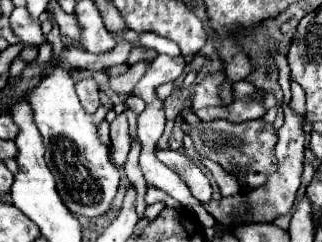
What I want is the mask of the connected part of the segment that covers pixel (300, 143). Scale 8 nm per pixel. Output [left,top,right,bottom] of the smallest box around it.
[203,106,305,225]

